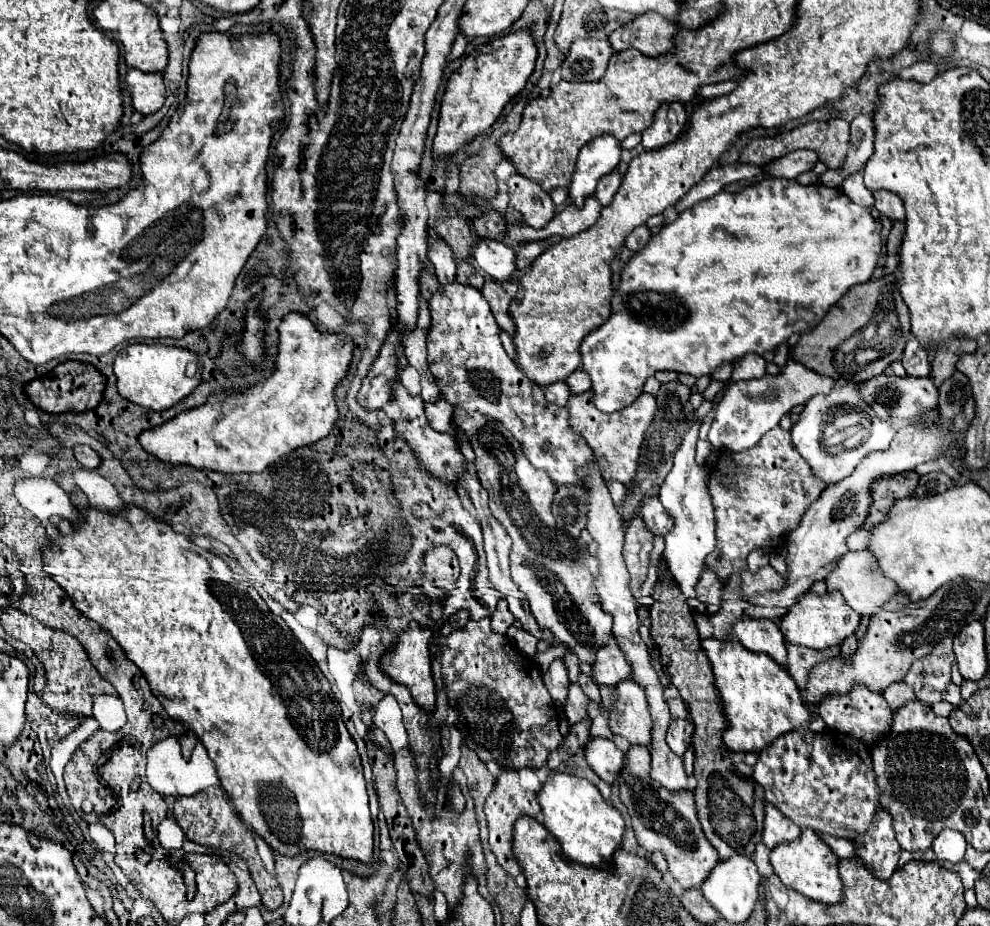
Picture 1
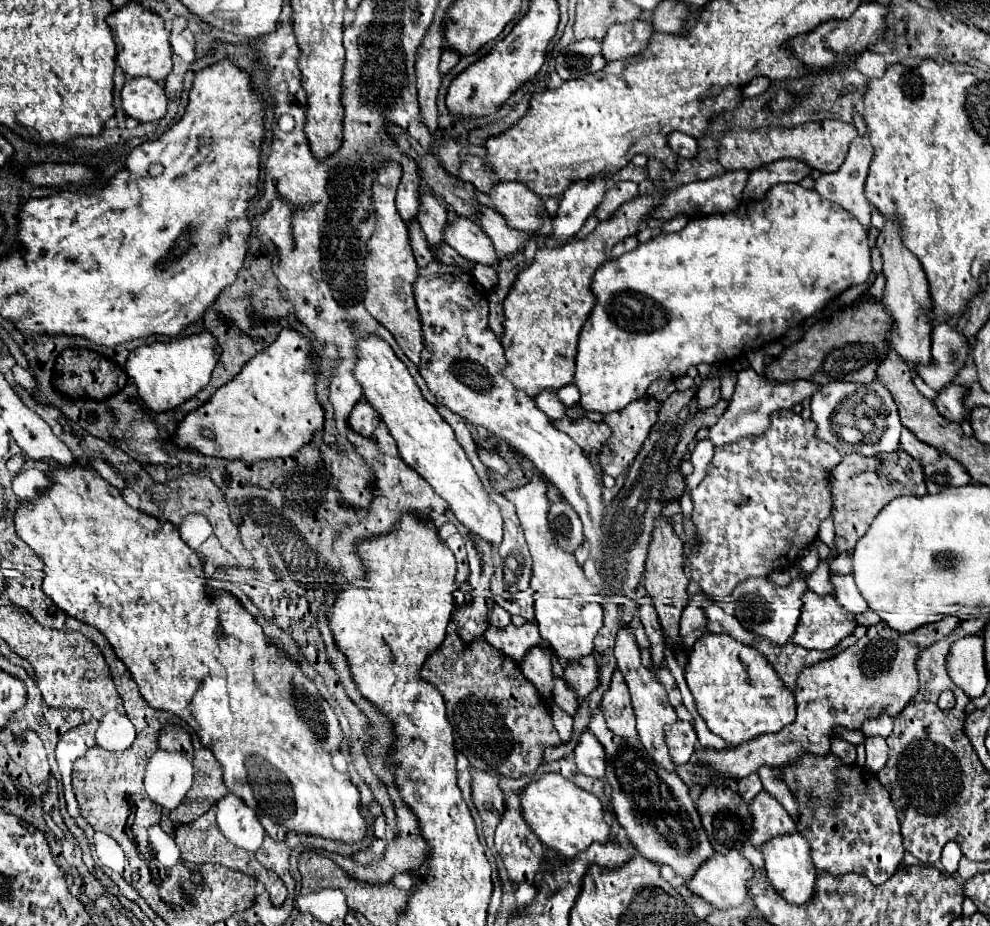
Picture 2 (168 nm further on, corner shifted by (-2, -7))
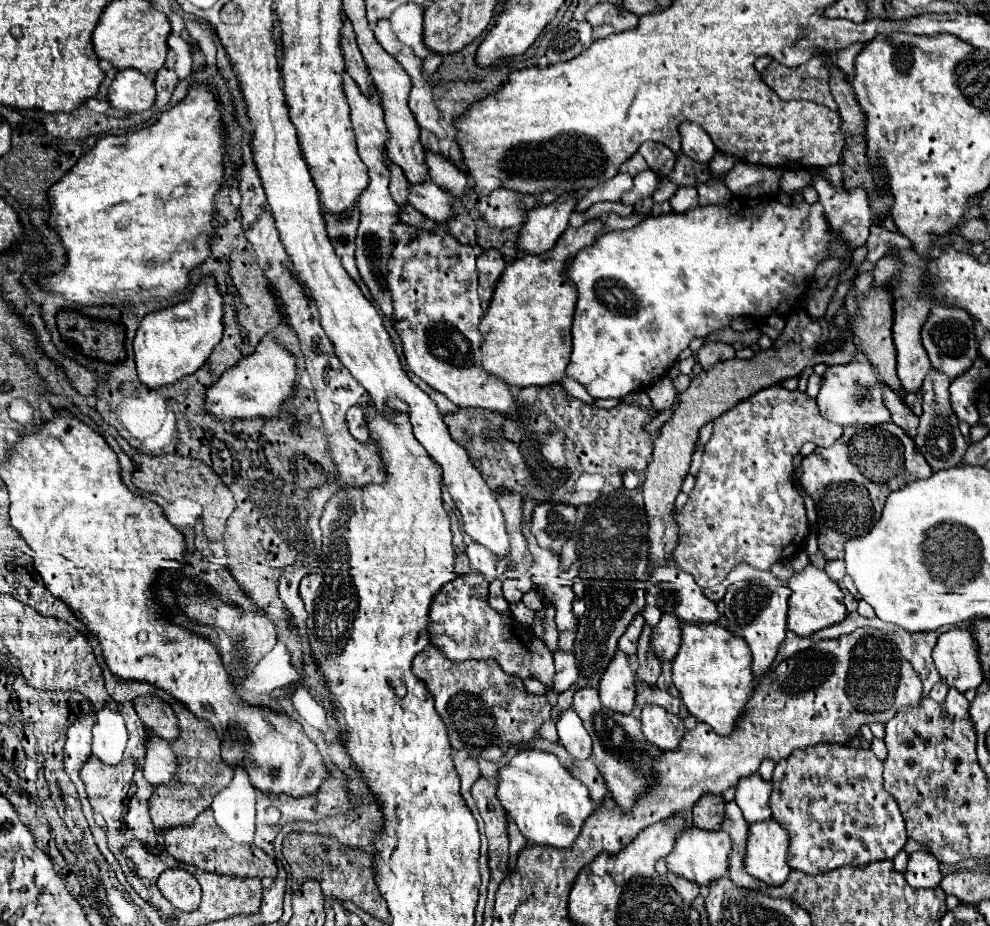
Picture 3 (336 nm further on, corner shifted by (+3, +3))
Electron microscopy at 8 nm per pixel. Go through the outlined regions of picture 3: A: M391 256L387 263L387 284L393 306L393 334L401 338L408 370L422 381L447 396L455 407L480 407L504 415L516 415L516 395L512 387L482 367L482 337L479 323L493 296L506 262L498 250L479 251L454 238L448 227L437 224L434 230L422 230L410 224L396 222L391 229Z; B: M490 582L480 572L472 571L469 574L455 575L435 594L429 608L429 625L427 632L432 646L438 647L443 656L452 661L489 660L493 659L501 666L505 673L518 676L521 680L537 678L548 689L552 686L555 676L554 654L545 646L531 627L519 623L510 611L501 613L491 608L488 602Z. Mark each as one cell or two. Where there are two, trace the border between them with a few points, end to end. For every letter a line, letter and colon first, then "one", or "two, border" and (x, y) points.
A: two, border (479, 251), (475, 258), (477, 295), (484, 308)
B: one

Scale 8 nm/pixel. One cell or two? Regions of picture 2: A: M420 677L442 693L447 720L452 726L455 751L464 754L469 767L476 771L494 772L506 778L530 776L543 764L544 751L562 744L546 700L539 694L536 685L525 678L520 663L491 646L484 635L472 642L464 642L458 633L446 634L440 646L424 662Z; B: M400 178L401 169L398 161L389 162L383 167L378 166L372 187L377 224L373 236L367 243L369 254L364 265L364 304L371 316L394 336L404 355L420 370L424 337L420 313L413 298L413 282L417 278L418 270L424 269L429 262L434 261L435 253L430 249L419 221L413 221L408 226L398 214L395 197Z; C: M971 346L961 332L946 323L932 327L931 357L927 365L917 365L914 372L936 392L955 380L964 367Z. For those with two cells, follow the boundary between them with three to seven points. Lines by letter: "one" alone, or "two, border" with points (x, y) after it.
A: one
B: two, border (408, 226), (407, 236), (409, 245), (416, 265), (419, 268)
C: one

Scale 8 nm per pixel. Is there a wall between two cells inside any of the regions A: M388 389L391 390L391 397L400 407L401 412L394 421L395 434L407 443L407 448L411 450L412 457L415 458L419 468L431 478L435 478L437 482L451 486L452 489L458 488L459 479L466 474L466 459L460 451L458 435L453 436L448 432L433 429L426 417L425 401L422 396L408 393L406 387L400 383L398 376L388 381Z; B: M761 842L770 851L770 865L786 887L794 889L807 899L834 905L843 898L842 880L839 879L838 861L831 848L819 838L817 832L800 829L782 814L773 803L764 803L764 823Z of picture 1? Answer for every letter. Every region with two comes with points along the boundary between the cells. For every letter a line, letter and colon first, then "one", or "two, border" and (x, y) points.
A: one
B: two, border (801, 829), (796, 838), (787, 842), (780, 842), (771, 850)

